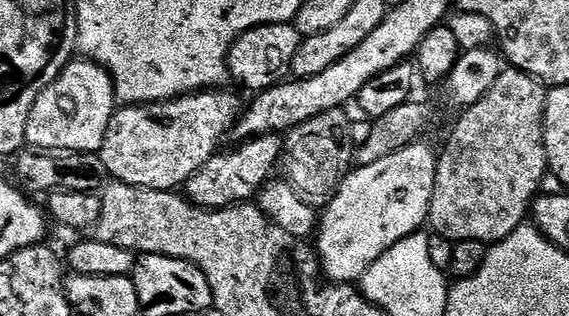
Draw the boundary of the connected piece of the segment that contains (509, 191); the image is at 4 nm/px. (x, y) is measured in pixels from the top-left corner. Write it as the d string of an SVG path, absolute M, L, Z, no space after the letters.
M506 67L498 76L496 82L491 86L488 94L479 102L468 105L465 112L457 120L457 125L453 128L453 133L449 136L449 141L445 144L445 149L440 149L437 162L437 173L435 174L435 186L433 187L433 200L429 204L428 227L433 227L441 236L446 236L449 242L458 240L482 240L486 246L492 246L498 240L506 240L512 232L516 232L520 224L526 223L533 207L533 201L537 199L541 191L541 183L546 173L549 172L549 159L545 149L545 93L546 85L533 76L528 76L525 72L520 72L518 68Z

